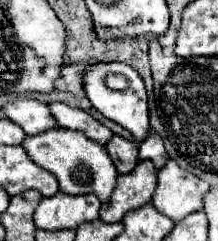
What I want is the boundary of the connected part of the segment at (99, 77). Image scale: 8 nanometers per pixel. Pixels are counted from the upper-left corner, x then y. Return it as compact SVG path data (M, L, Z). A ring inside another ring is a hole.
M99 63L99 65L93 65L89 69L85 69L83 73L83 89L85 89L85 95L87 99L91 101L91 105L103 115L103 117L109 117L111 121L119 123L121 127L129 129L133 133L133 137L137 141L145 139L149 135L149 115L147 115L147 91L145 91L145 85L143 85L143 79L139 77L139 73L131 67L131 65L125 65L125 63ZM107 73L123 73L127 77L127 89L123 91L111 91L103 79Z

